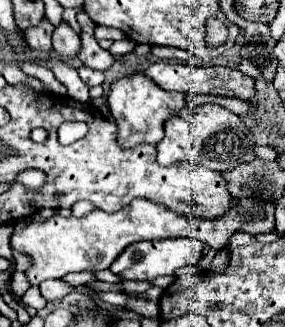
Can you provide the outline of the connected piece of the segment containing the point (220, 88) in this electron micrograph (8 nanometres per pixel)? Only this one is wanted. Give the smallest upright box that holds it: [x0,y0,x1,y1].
[146,62,254,100]

